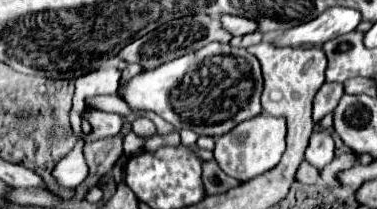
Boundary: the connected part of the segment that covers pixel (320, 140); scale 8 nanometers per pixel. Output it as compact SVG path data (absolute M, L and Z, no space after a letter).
M315 131L309 141L309 147L305 151L305 159L313 167L323 169L333 159L333 151L335 151L335 145L333 145L331 135L327 135L325 131Z

